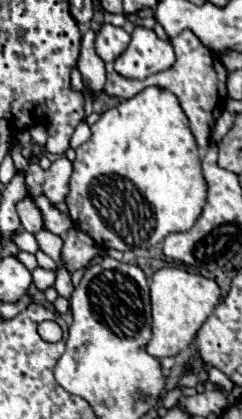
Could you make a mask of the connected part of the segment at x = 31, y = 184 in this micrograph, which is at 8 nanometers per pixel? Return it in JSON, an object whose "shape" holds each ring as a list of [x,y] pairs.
{"shape":[[[61,156],[51,164],[49,170],[43,170],[39,164],[31,164],[25,172],[25,186],[31,198],[45,194],[53,204],[65,200],[69,192],[69,176],[73,172],[73,164]]]}

